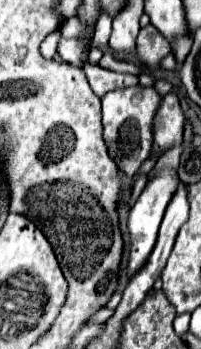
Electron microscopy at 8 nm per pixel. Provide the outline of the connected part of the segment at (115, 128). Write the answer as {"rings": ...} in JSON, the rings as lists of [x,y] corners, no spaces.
{"rings":[[[132,86],[122,90],[110,91],[102,96],[102,124],[104,124],[104,142],[110,152],[110,158],[126,174],[134,176],[142,162],[150,156],[152,146],[152,116],[158,108],[162,96],[144,86]]]}

